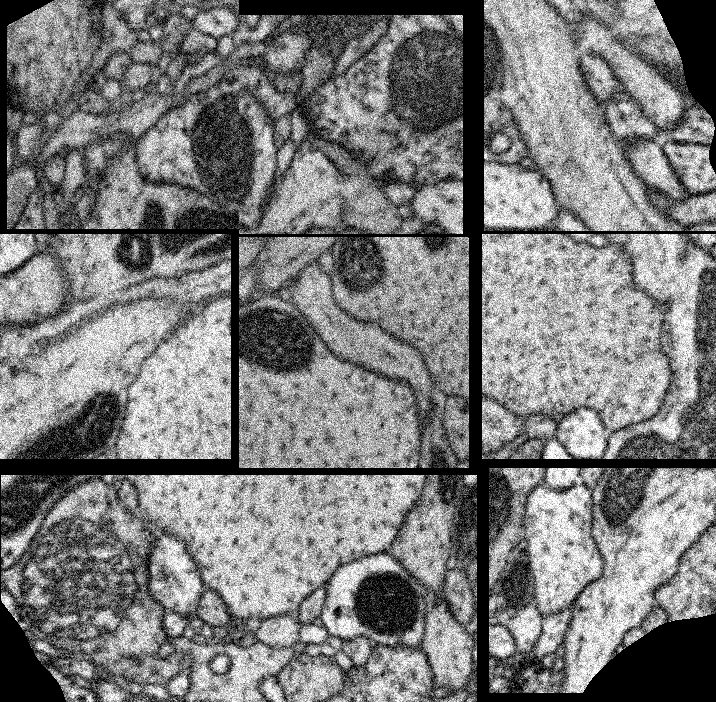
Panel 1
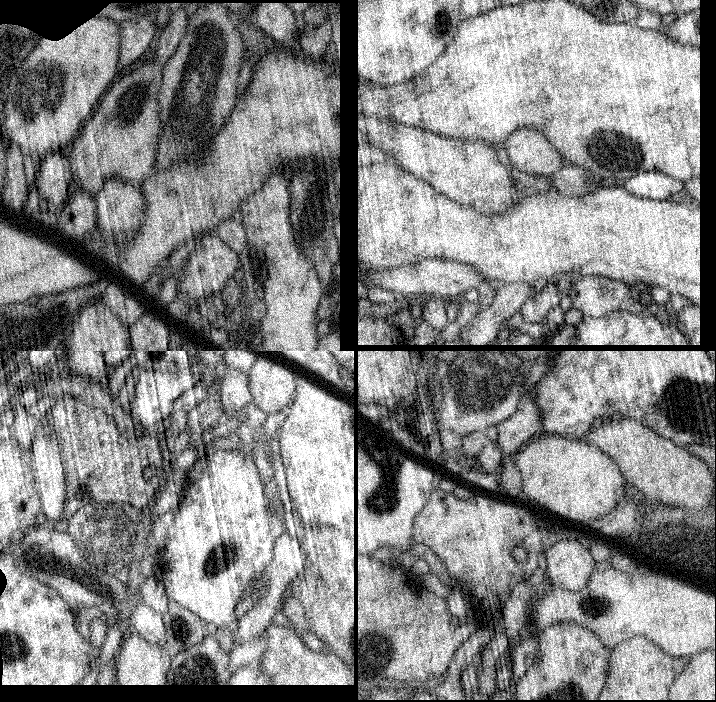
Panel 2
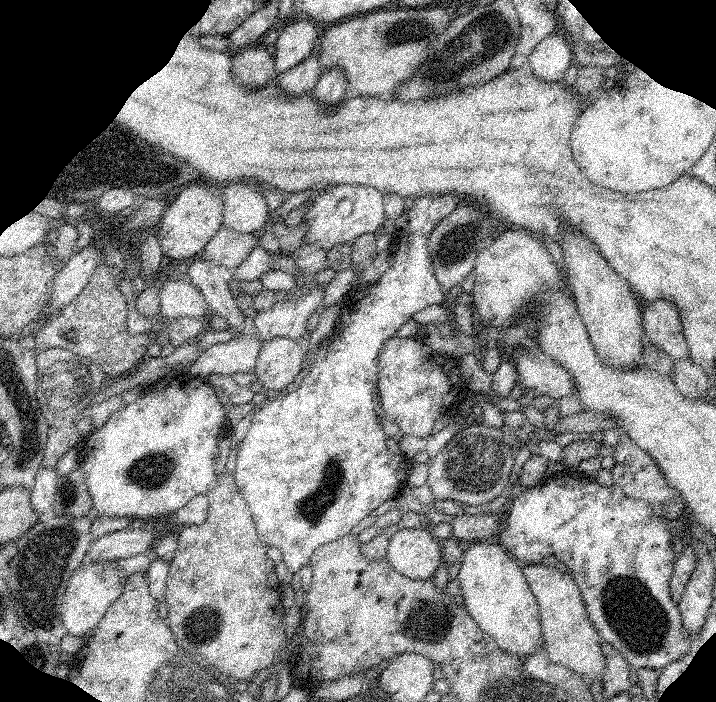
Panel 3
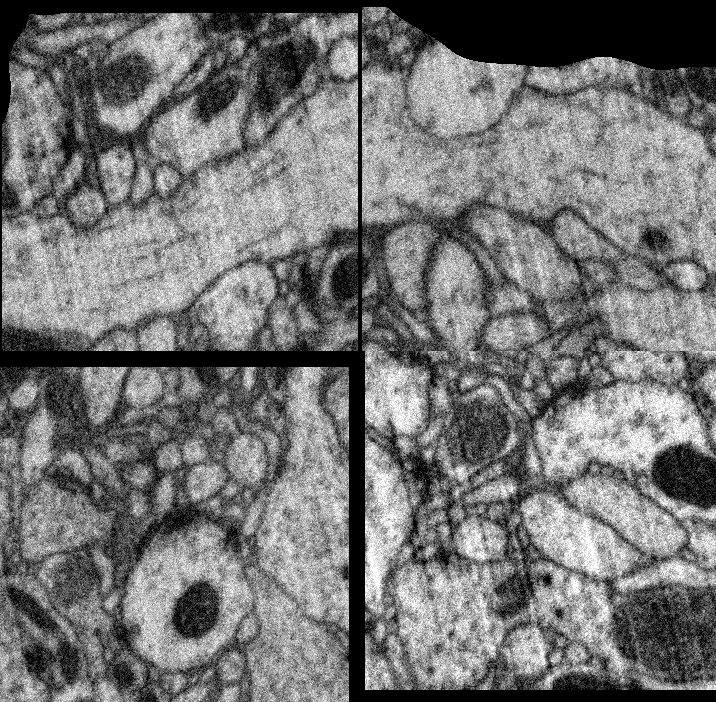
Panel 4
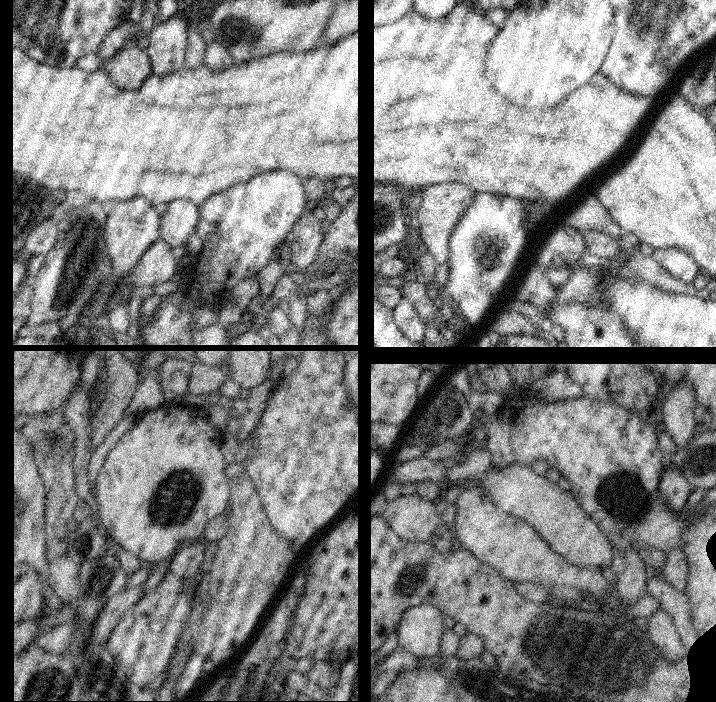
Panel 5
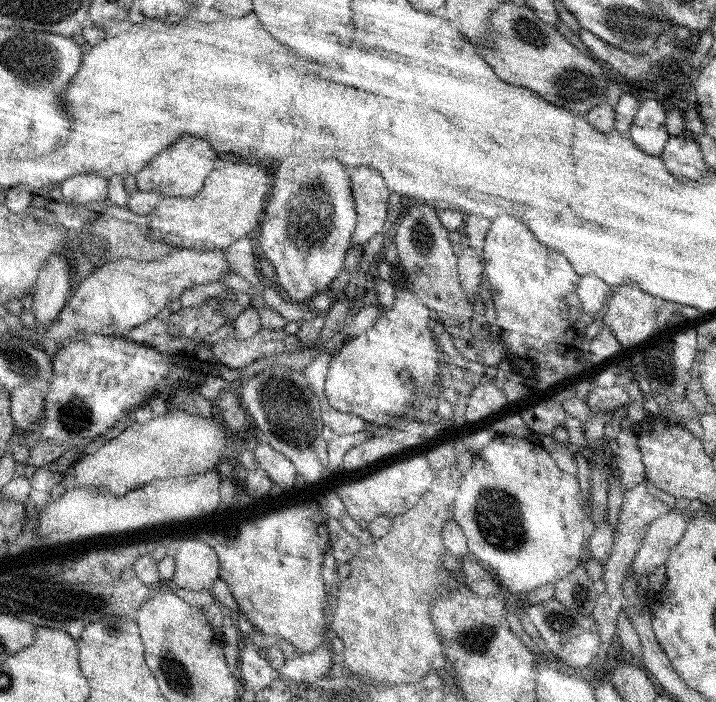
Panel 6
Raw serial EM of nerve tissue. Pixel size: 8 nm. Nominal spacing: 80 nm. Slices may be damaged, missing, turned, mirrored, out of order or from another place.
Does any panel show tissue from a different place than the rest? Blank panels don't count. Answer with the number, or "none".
1

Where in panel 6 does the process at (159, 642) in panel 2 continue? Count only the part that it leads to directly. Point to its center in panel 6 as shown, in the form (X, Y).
(581, 650)

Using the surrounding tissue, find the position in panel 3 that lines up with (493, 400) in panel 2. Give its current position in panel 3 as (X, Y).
(481, 484)

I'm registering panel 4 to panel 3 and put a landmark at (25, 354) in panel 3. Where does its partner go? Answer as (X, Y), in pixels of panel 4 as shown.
(19, 578)

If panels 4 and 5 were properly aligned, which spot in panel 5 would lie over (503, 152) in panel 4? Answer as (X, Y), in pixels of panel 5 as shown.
(566, 137)

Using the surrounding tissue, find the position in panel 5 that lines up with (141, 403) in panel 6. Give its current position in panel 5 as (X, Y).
(559, 461)

